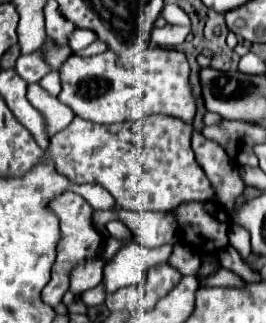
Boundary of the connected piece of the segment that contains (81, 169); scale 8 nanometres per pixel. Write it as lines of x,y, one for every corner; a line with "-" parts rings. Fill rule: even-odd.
162,114
148,116
146,121
143,121
143,126
133,120
126,120
126,124
94,124
94,122
90,124
82,118
74,118
68,128
56,134
56,168
76,184
84,182
100,184
110,192
121,208
135,212
166,212
170,208
180,206
182,202
210,200
214,196
210,180
206,178
204,170
194,158
194,152
190,148
190,136
192,136
190,124
182,122
180,118
-
138,130
143,130
145,135
143,148
136,142

